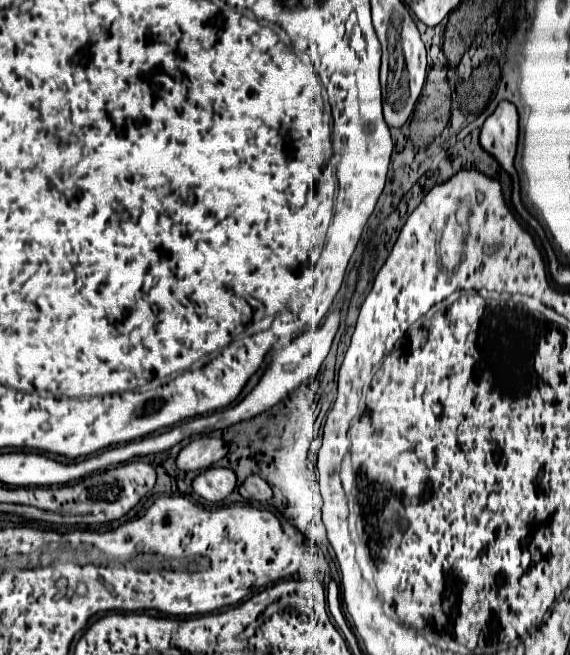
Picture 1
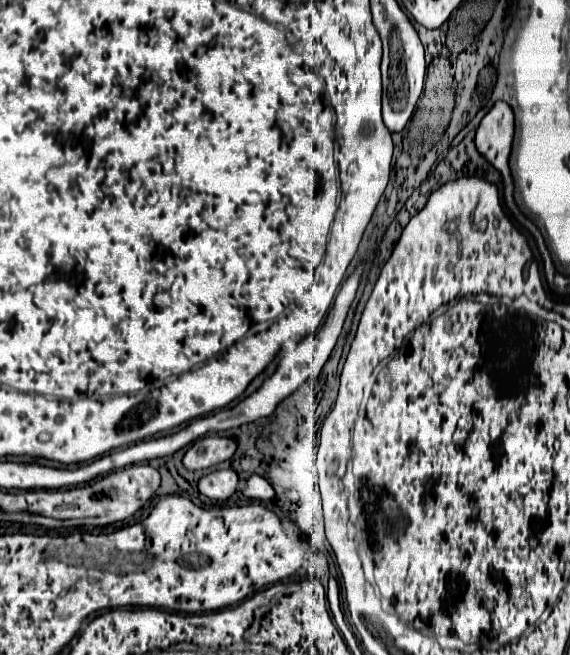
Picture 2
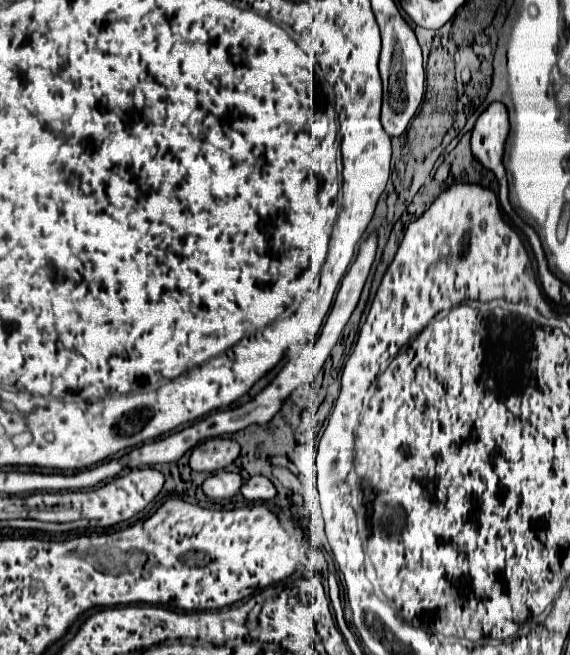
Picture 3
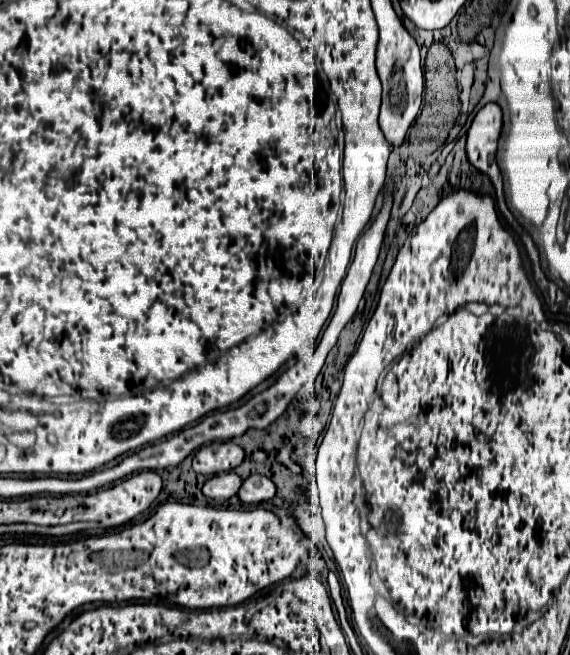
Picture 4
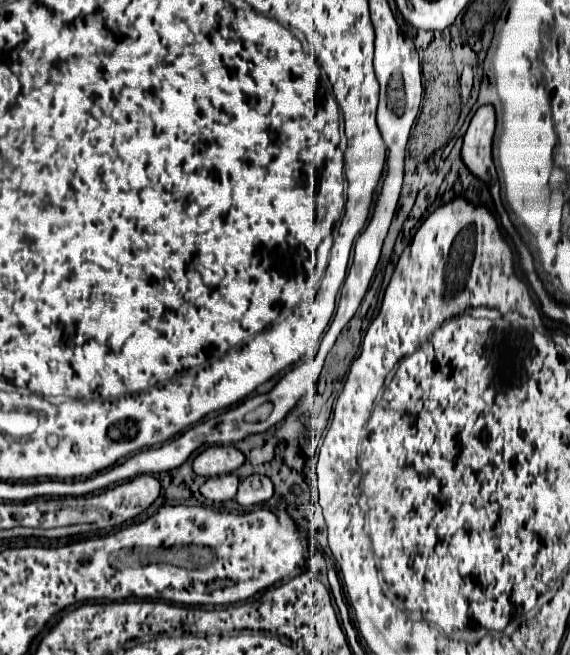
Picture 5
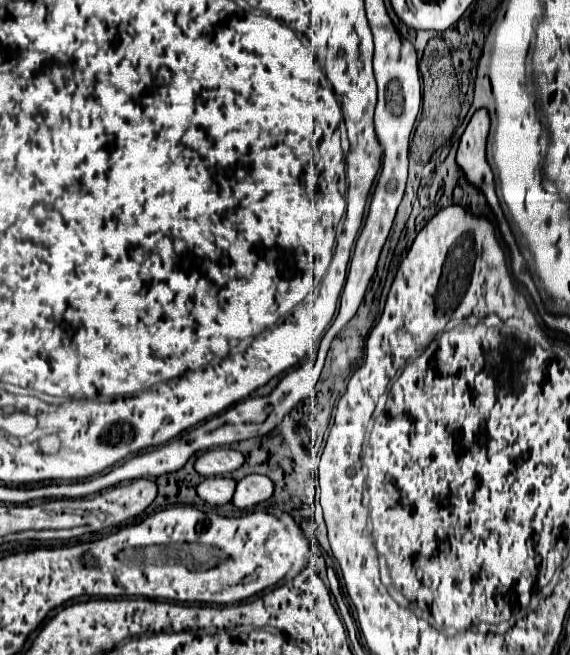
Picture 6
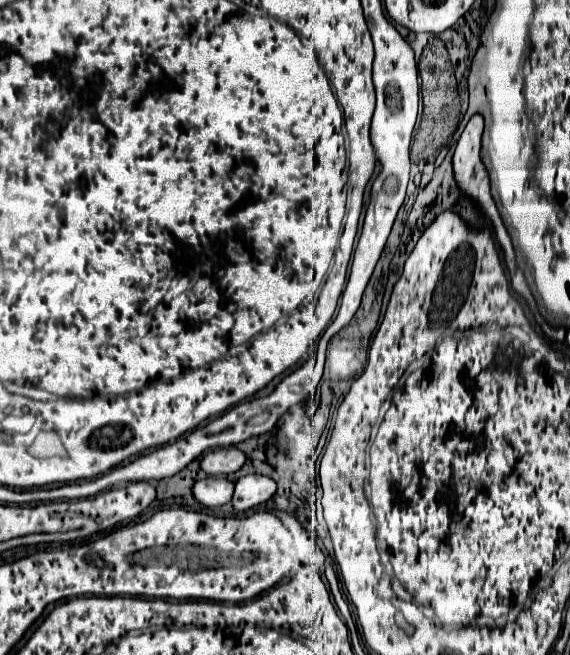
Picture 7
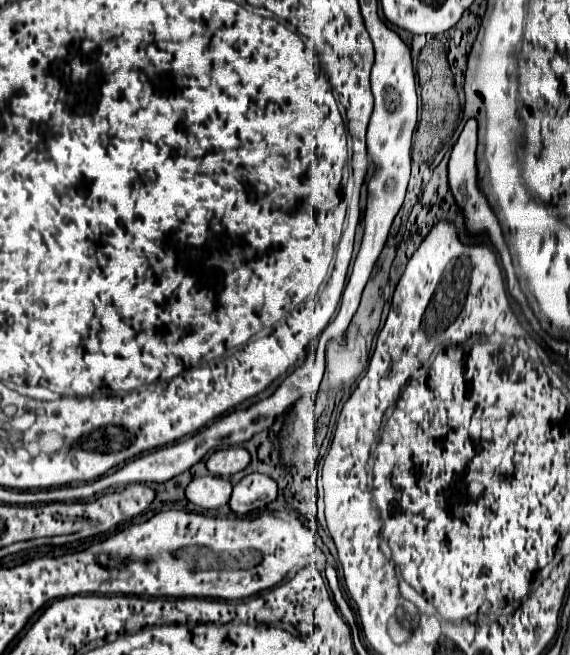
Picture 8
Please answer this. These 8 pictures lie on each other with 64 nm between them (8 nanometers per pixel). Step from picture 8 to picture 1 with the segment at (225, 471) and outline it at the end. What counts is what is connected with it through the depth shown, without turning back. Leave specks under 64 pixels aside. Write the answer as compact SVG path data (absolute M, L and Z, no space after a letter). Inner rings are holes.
M200 436L190 440L190 444L180 450L176 464L180 470L202 470L216 464L226 454L228 454L228 444L222 438Z

